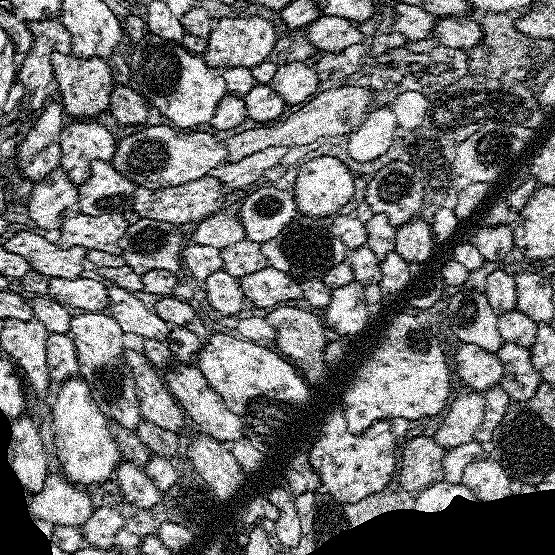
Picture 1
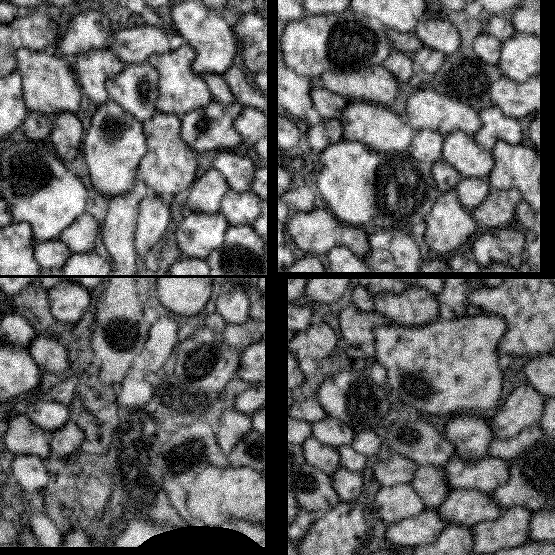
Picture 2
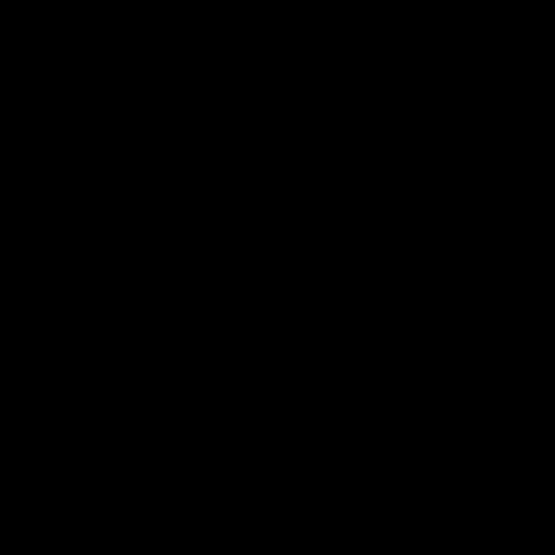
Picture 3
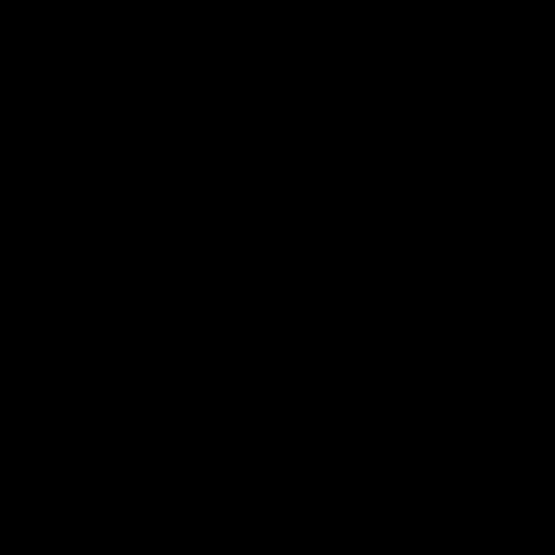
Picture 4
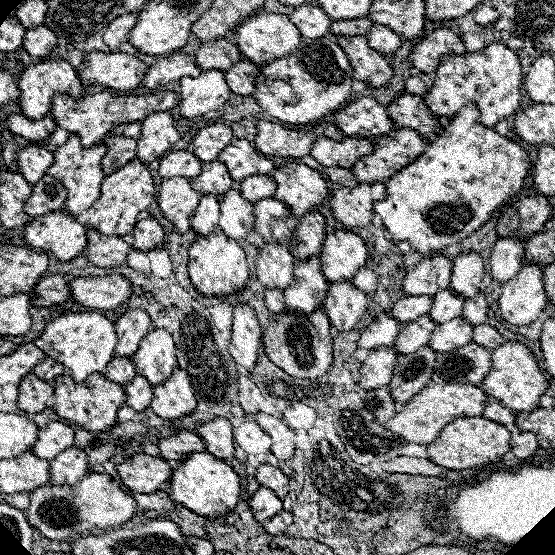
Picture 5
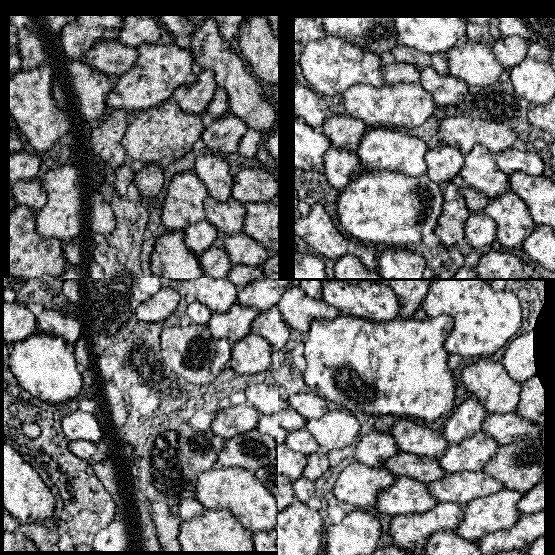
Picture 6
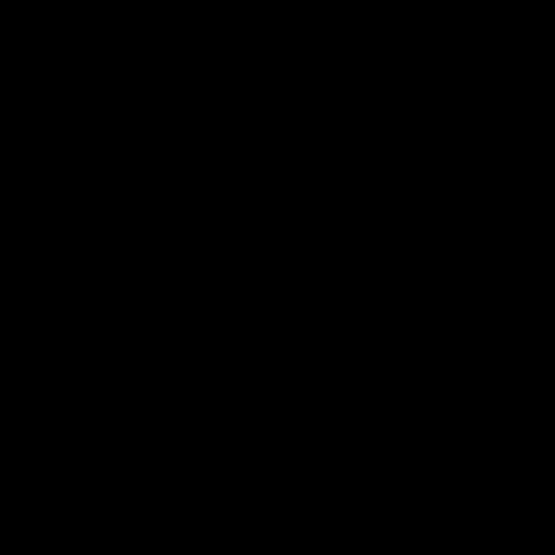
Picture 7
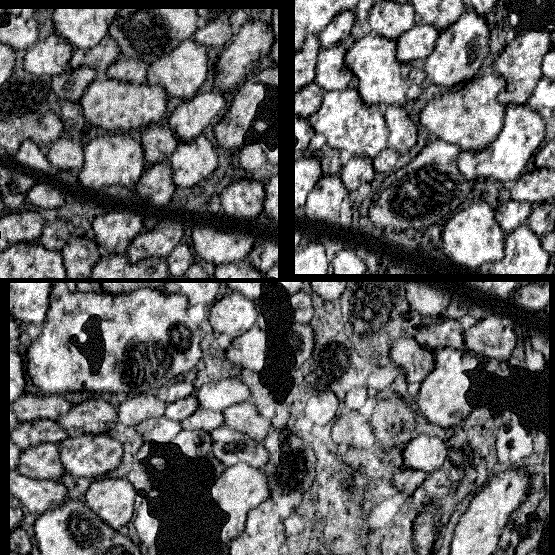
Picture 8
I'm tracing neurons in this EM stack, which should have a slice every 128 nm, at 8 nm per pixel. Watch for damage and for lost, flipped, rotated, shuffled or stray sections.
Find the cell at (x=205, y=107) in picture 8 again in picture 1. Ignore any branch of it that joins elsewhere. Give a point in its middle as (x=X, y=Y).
(x=133, y=315)

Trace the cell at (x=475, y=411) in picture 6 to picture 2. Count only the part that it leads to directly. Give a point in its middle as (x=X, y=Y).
(x=471, y=435)

